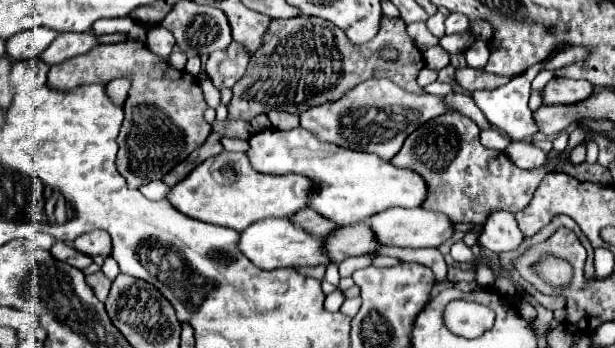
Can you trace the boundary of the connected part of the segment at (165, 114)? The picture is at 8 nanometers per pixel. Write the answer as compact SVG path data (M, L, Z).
M118 42L98 44L92 52L62 64L50 66L48 86L56 90L70 90L82 84L108 84L110 76L126 76L132 80L128 100L124 102L124 124L118 136L118 172L126 178L130 188L140 188L152 180L160 180L176 164L190 156L204 144L212 128L204 122L206 100L194 76L172 68L166 60L154 56L144 44Z

